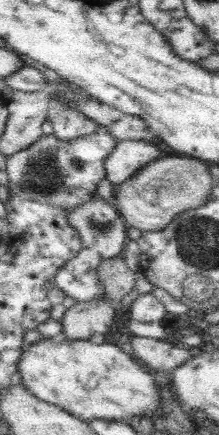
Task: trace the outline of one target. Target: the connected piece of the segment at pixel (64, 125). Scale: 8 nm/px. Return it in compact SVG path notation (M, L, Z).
M54 101L49 105L47 120L52 122L56 138L70 141L80 136L89 135L98 129L98 124L78 111L74 105L66 105L62 101Z

